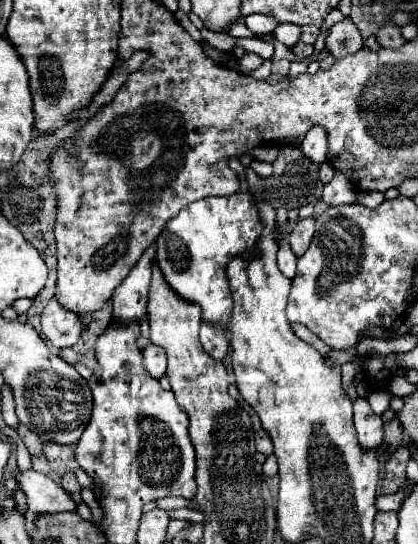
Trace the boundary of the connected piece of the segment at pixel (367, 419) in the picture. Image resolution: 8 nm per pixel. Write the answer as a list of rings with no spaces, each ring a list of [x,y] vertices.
[[[357,398],[353,410],[355,410],[355,430],[359,446],[363,446],[363,450],[377,450],[385,442],[381,416],[371,410],[365,398]]]

